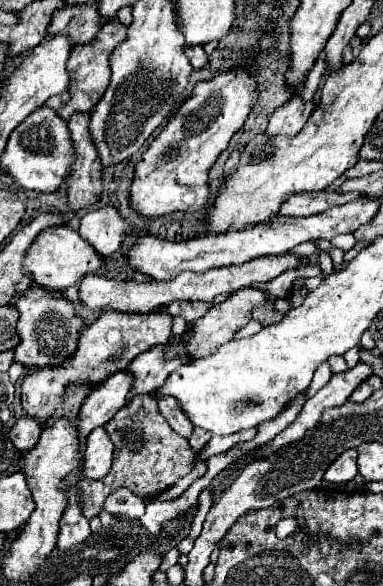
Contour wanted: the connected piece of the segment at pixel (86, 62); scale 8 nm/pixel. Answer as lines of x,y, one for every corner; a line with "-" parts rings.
107,22
101,26
99,34
93,38
93,42
89,44
79,44
75,46
75,50
71,50
71,56
67,60
67,72
69,72
69,102
57,108
57,116
65,122
71,120
73,114
81,112
81,114
89,114
93,110
93,106
99,102
99,98
105,94
109,76
111,76
111,68
109,68
109,54
111,50
123,42
127,38
127,28
121,22

